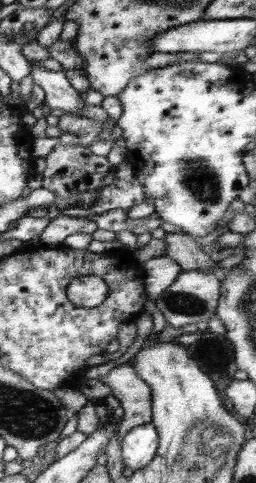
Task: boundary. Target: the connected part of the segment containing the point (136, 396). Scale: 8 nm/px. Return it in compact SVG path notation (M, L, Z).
M123 364L109 370L102 379L112 396L120 401L123 417L117 431L122 442L132 428L151 422L151 388L140 378L132 364Z

